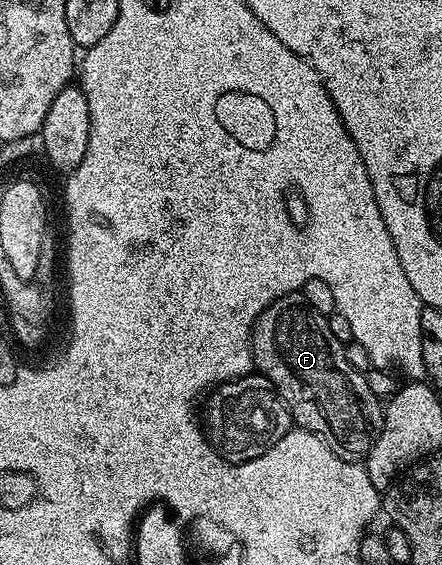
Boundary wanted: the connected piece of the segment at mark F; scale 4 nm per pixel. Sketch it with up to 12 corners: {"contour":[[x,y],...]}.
{"contour":[[286,294],[251,330],[253,366],[294,425],[352,464],[384,407],[327,318]]}

